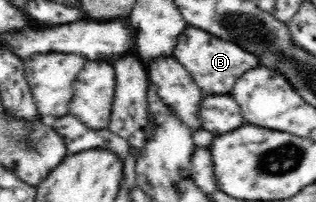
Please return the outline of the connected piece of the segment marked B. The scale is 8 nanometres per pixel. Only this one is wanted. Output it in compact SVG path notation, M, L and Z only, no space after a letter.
M188 26L177 38L173 53L193 76L204 94L229 94L239 76L259 66L259 59L242 47L221 39L211 32Z

